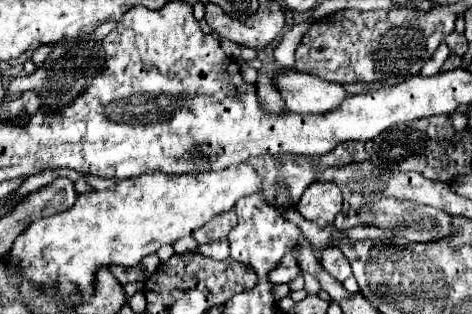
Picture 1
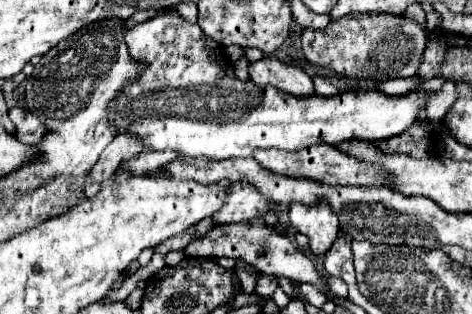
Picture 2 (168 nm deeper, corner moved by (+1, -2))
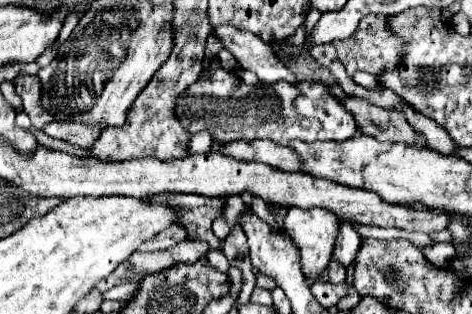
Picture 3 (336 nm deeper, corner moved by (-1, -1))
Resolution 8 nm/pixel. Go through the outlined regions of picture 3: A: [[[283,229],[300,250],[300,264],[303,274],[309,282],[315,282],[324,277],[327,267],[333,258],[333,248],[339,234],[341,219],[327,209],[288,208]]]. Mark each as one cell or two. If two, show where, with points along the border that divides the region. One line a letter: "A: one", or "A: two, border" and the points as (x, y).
A: one

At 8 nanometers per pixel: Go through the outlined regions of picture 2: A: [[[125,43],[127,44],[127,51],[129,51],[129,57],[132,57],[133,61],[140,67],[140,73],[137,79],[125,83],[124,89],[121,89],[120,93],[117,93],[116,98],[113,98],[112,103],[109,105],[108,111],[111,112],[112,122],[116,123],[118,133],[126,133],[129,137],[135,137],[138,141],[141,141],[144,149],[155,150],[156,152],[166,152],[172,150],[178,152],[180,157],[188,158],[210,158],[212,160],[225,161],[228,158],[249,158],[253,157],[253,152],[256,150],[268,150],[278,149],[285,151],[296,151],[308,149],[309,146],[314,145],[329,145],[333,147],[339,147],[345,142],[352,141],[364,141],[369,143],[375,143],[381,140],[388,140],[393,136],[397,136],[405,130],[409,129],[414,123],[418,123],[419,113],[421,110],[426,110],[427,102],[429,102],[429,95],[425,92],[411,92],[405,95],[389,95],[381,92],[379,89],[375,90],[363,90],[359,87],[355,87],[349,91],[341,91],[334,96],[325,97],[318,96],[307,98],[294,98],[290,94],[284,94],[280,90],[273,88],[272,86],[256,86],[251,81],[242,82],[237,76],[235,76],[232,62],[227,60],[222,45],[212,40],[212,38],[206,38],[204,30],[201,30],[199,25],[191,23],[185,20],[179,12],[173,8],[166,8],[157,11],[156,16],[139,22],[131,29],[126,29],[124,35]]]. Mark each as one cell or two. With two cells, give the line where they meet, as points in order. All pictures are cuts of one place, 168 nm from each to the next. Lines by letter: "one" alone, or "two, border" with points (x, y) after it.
A: one

